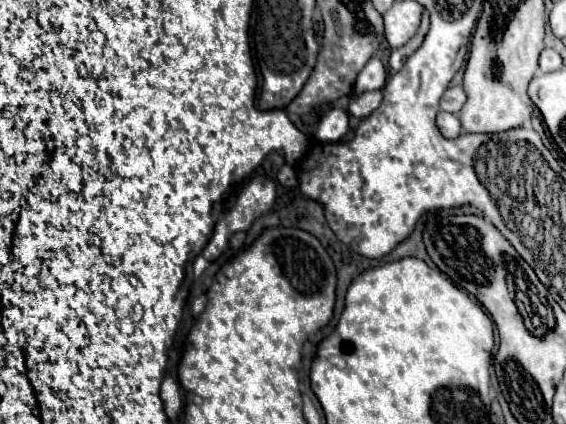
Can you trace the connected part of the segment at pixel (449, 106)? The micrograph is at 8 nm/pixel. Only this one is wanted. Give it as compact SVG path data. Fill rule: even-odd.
M451 87L441 97L441 111L457 115L461 111L461 107L465 105L465 99L467 99L467 95L465 95L463 87Z

